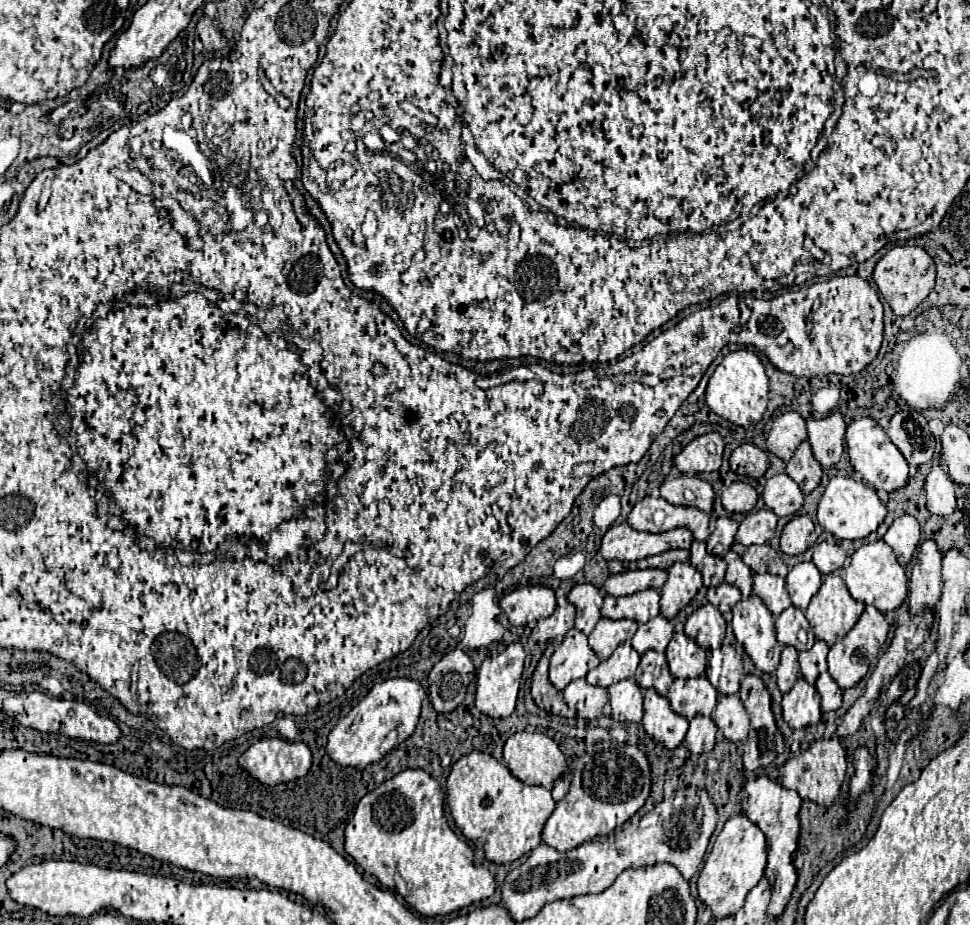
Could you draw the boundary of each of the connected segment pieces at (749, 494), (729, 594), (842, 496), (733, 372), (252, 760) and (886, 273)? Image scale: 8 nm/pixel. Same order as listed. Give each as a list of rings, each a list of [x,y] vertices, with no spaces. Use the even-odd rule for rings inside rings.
[[[734,481],[730,487],[726,487],[722,491],[720,501],[728,513],[748,513],[754,509],[754,505],[758,501],[758,493],[754,491],[752,485]]]
[[[720,583],[718,587],[708,589],[708,601],[722,613],[728,613],[740,601],[740,591],[734,585]]]
[[[832,477],[818,503],[818,523],[836,539],[864,539],[878,529],[884,517],[886,507],[880,503],[876,491],[864,481],[854,481],[852,477]]]
[[[746,349],[728,353],[706,385],[706,405],[712,413],[728,419],[734,425],[750,427],[752,423],[758,423],[768,405],[768,377],[760,359]]]
[[[274,737],[274,739],[262,739],[262,741],[254,743],[250,749],[246,749],[238,757],[238,765],[244,771],[248,771],[252,777],[256,777],[260,783],[278,785],[278,783],[288,783],[298,777],[304,777],[312,765],[312,753],[310,753],[308,745],[304,745],[302,741],[290,743],[286,739]]]
[[[918,246],[892,247],[874,267],[874,283],[878,285],[878,291],[890,303],[896,315],[912,313],[934,287],[934,277],[936,277],[936,267],[932,257]]]

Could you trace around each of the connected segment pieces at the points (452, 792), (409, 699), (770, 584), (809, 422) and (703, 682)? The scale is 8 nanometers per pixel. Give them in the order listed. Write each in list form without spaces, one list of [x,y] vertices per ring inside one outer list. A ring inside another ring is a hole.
[[[472,751],[452,765],[446,789],[446,803],[458,829],[482,845],[484,857],[492,863],[512,863],[538,847],[542,827],[556,807],[548,789],[524,785],[504,763],[482,751]]]
[[[386,679],[374,685],[374,689],[330,731],[326,753],[342,767],[364,769],[370,763],[380,761],[380,743],[390,731],[396,729],[400,741],[408,739],[414,733],[420,717],[420,705],[426,697],[424,687],[412,679]]]
[[[754,575],[752,577],[752,591],[764,601],[764,605],[770,609],[770,613],[774,617],[778,617],[786,607],[792,605],[788,591],[786,591],[786,583],[782,577],[778,575]]]
[[[830,413],[822,419],[806,419],[806,431],[814,459],[822,467],[836,465],[844,451],[844,417],[840,413]]]
[[[706,677],[674,679],[666,697],[670,701],[672,711],[690,721],[694,715],[710,717],[718,701],[718,691]]]

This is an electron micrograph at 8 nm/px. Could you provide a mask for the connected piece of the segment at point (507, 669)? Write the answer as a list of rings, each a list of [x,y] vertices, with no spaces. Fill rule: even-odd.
[[[520,643],[508,645],[500,655],[486,659],[478,669],[478,689],[476,689],[476,709],[492,719],[508,717],[514,711],[518,689],[520,689],[520,675],[524,669],[524,649]]]

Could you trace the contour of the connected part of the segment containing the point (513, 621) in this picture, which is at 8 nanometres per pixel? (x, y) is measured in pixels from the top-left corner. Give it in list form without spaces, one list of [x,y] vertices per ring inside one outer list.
[[[530,585],[502,597],[500,607],[506,613],[510,625],[528,625],[554,613],[556,595],[548,587]]]

